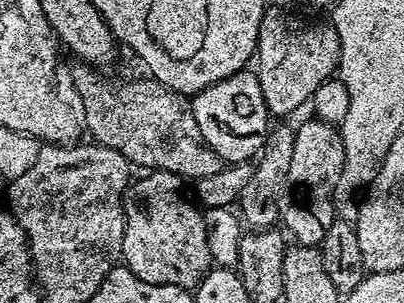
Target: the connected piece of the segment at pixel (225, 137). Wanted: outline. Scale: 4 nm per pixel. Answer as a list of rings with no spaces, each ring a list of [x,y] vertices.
[[[242,70],[223,78],[219,83],[212,84],[198,92],[191,100],[195,122],[199,122],[199,130],[203,133],[203,138],[215,154],[226,164],[237,164],[245,161],[252,161],[260,153],[261,147],[265,144],[267,135],[267,123],[270,119],[267,110],[267,102],[263,102],[263,90],[257,81],[256,71]]]

